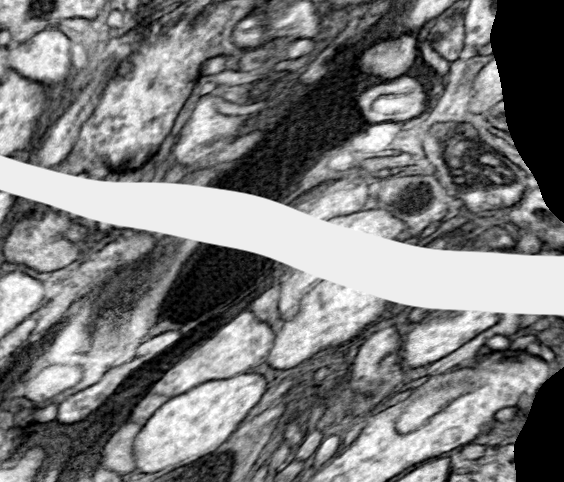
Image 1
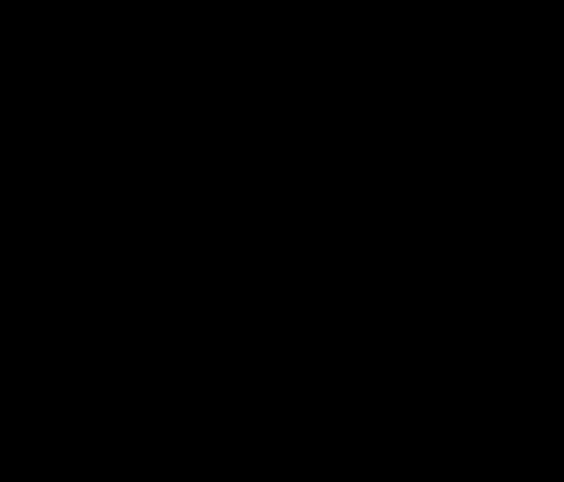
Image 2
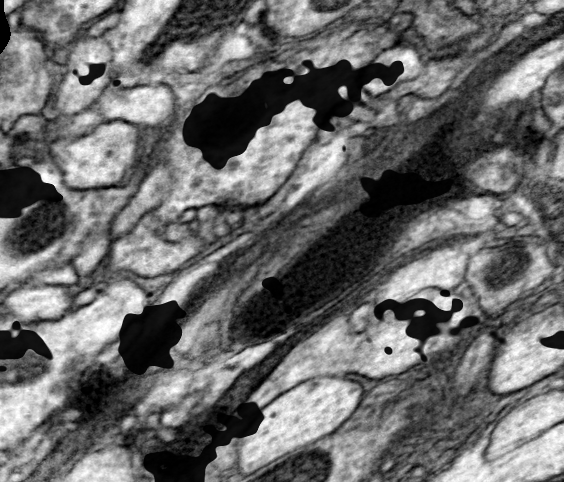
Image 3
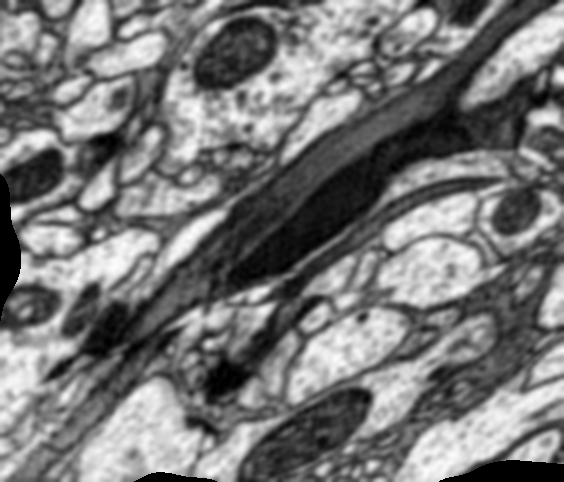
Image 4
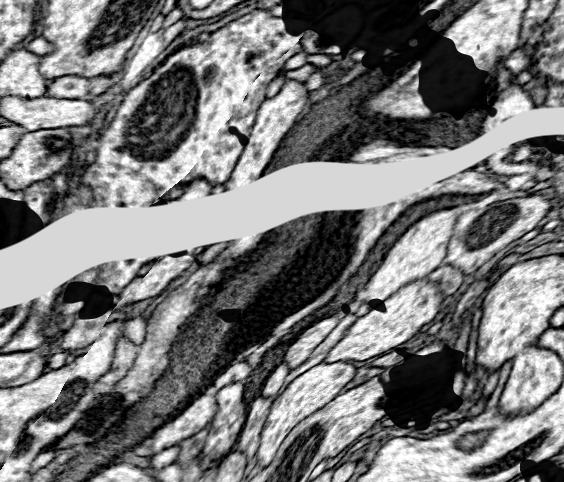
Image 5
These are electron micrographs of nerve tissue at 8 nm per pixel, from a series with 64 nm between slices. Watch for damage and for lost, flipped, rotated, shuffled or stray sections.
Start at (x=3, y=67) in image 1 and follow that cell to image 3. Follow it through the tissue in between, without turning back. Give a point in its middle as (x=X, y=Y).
(x=89, y=118)

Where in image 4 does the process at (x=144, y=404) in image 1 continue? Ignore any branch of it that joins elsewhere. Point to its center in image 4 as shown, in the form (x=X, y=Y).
(x=321, y=314)

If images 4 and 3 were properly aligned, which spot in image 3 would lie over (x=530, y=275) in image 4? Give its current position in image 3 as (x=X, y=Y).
(x=478, y=339)

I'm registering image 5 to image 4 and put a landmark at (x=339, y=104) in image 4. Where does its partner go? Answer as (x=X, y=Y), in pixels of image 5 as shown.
(x=284, y=107)

